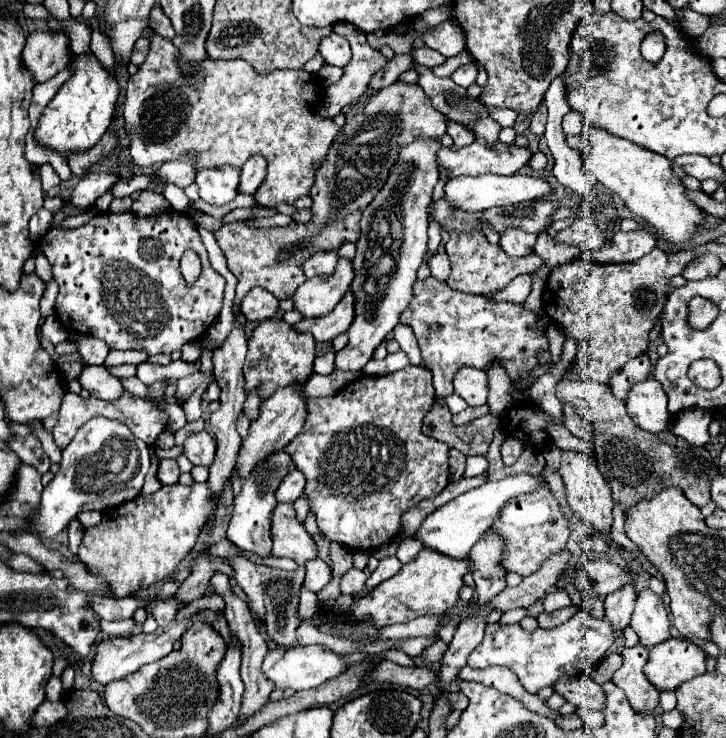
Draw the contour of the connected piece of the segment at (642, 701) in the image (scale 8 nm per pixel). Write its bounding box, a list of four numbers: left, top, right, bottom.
[613,646,659,712]

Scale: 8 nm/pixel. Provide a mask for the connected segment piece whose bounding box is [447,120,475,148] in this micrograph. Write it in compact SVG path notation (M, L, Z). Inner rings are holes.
M447 120L447 134L453 138L453 142L455 142L455 146L467 146L467 144L471 144L475 138L473 138L473 134L469 134L469 130L465 130L461 124L457 124L457 122L451 122L451 120Z

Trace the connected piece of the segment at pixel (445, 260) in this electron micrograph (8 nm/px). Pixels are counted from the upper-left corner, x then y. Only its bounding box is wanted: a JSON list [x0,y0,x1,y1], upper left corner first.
[429,248,451,280]

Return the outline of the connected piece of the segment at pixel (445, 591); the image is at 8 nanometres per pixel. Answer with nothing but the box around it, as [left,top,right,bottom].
[349,548,473,626]

